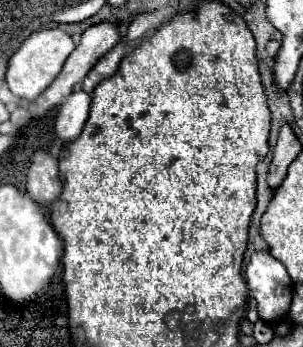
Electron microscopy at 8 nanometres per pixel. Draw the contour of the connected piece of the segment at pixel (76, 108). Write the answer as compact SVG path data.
M76 90L64 100L56 116L56 136L58 138L62 138L64 142L70 142L82 132L88 120L90 100L92 100L90 94L86 94L84 90Z

